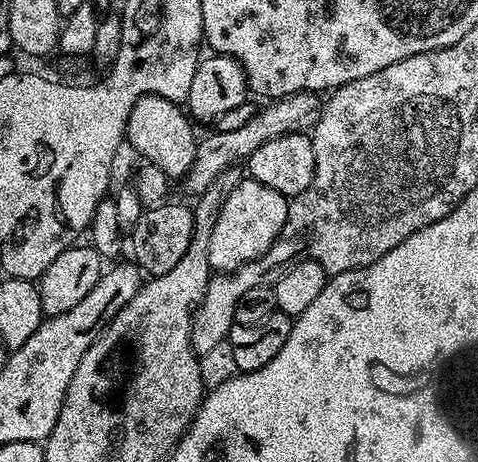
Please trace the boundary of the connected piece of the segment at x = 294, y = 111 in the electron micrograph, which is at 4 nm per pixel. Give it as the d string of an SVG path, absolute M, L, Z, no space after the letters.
M315 92L291 93L289 97L269 100L265 104L268 105L265 109L257 108L250 123L242 123L242 127L238 127L235 131L225 133L212 131L209 132L209 137L201 136L196 143L192 169L186 178L186 184L192 195L199 195L202 191L206 191L206 187L210 187L210 183L214 183L214 179L218 179L222 171L247 162L248 157L254 155L254 151L258 151L258 147L262 147L264 143L270 143L270 139L278 139L278 135L287 133L303 133L311 130L322 112L321 98L316 97L319 96Z

